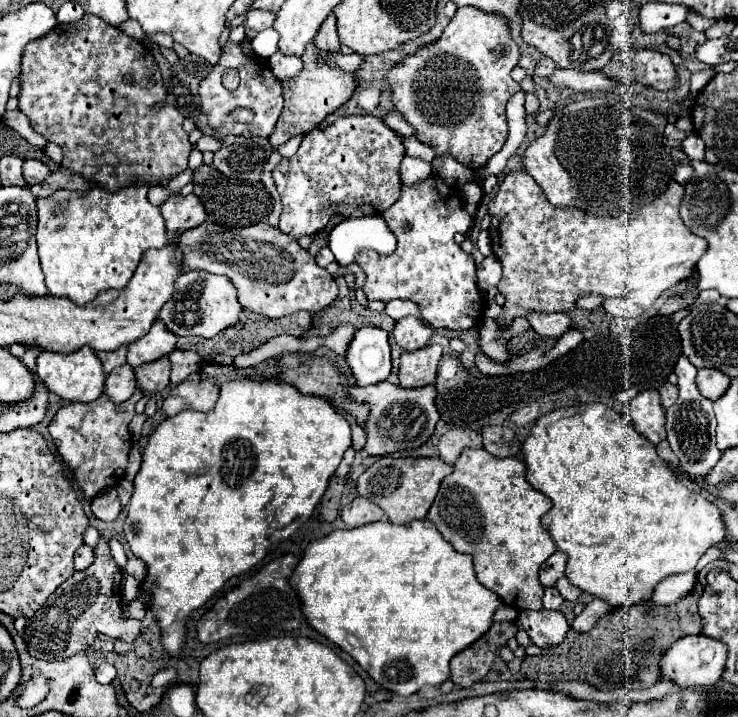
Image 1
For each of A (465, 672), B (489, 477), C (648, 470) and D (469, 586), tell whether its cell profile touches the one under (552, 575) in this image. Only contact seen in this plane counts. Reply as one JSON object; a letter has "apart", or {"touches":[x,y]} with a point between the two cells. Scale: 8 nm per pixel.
{"A":"apart","B":{"touches":[540,568]},"C":{"touches":[566,559]},"D":"apart"}

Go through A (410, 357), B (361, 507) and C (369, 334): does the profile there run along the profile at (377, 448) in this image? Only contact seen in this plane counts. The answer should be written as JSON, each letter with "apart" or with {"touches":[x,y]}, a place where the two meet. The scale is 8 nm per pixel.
{"A":{"touches":[417,387]},"B":"apart","C":{"touches":[368,385]}}

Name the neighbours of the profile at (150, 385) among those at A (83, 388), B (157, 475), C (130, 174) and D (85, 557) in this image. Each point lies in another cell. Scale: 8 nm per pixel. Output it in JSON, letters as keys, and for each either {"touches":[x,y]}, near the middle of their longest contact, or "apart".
{"A":"apart","B":"apart","C":"apart","D":"apart"}

